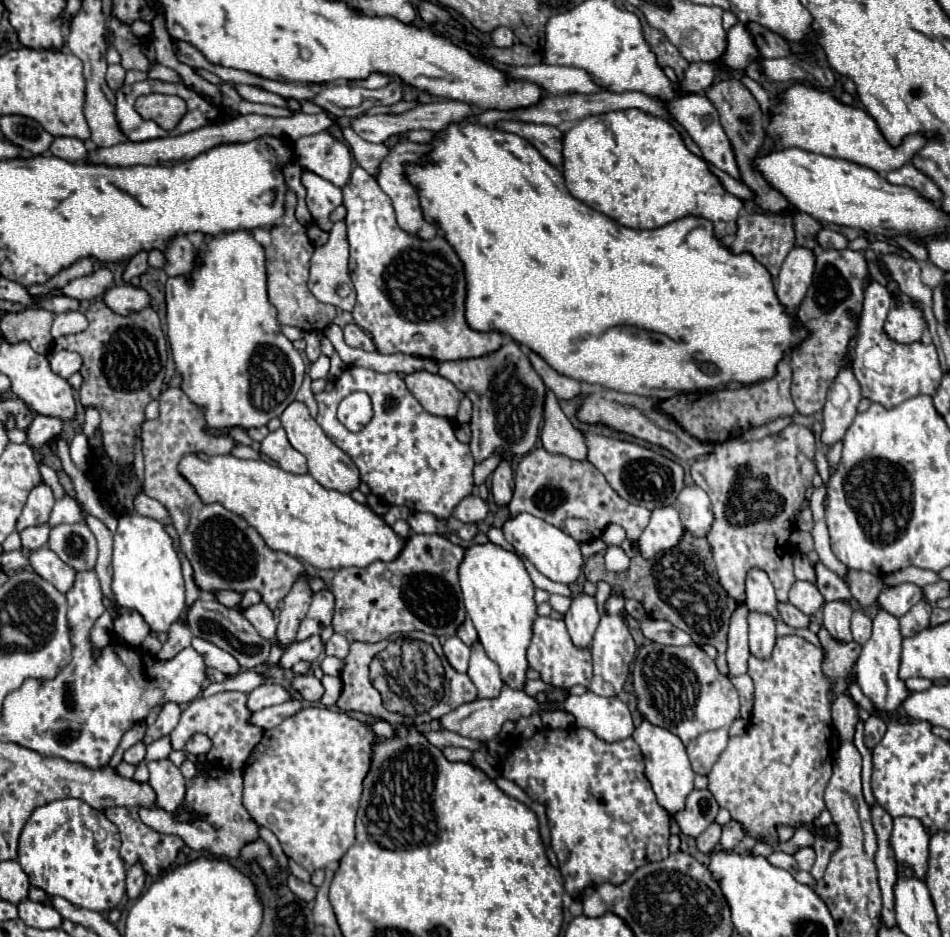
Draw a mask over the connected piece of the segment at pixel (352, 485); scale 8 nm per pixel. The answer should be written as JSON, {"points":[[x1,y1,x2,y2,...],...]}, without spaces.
{"points":[[291,402,285,412,281,414,281,426,287,432,287,440,289,444,301,452,307,458,307,466,309,466,309,474,325,488,333,488,339,492,349,494,351,490,359,488,359,470,357,466,351,462,351,458,347,454,343,454,343,450,339,450,321,430,321,426,315,422,315,418,311,418,307,406,303,402]]}

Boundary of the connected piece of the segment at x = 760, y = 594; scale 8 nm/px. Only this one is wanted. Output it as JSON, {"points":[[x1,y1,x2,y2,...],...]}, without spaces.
{"points":[[751,568,745,582,745,602,749,610,759,610,767,614,775,614,775,590,767,574,759,568]]}

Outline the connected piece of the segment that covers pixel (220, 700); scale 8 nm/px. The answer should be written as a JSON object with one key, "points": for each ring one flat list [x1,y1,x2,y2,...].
{"points":[[226,691,207,698,197,698,182,712,177,728,171,732,171,744,175,750,183,750,187,740,193,734,201,732,209,736,213,742,213,748,209,750,209,762,221,764,229,770,239,770,249,758,251,750,259,744,259,738,263,736,263,728,251,724,249,718,251,718,251,710,247,708,245,692]]}

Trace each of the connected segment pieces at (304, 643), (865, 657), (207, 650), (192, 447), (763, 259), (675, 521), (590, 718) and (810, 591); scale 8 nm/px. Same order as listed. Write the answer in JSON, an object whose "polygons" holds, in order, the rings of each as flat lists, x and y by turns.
{"polygons":[[[311,636,307,640,301,640,301,642,295,642,279,660,279,668,291,668,293,664,297,664,299,660,307,660,307,662,313,662,319,658,323,650,323,644,321,644,321,638,319,636]],[[883,608,877,610,873,618,873,634,863,644,859,662,857,662,857,684,861,686,863,694,871,698,881,712,891,712,899,708,899,702,907,698,909,690,905,688,905,682,899,678,899,656,901,656,901,632,899,632,899,618,885,612]],[[193,638,191,646,203,656,207,666,211,666,211,668,215,668,215,670,219,670,219,672,223,672,227,676,239,674,239,670,241,670,239,662,229,652,221,650,219,646,215,646,215,644,211,644,211,642,203,640,203,638]],[[181,388,163,390,159,398,159,418,145,420,141,426,145,456,143,492,167,508,169,518,179,534,179,546,193,566,193,578,199,590,209,594,217,594,221,590,233,590,239,594,257,590,261,594,261,602,275,610,275,604,283,600,287,590,291,590,295,584,299,570,305,568,297,558,271,550,249,522,229,512,223,504,203,504,195,488,181,476,177,466,183,456,197,452,207,456,229,454,237,446,237,442,227,434,229,428,223,428,223,434,219,436,209,434,207,428,205,408,193,404]],[[789,212,783,214,741,214,739,216,739,230,735,236,735,242,731,244,731,250,735,254,741,252,751,252,775,278,781,270,781,264,785,260,785,256,789,254,789,250,795,246,795,230,793,230,793,218]],[[661,506,651,512,651,520,639,538,639,548,645,558,653,558,657,552,669,550,679,544,683,536,683,524,673,506]],[[591,690,583,696,567,696,563,704,549,704,563,708,575,716,577,726,589,728,605,742,617,742,619,738,629,738,633,726,631,712,625,702,615,698,603,698]],[[797,580,789,590,789,602,803,610,807,616,813,616,823,606,823,596,813,582]]]}

